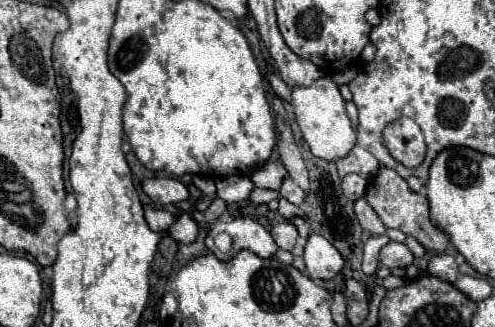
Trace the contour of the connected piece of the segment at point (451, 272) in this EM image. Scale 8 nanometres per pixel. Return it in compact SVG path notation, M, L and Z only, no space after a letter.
M434 255L428 261L428 273L448 283L454 283L458 279L458 265L452 255Z

